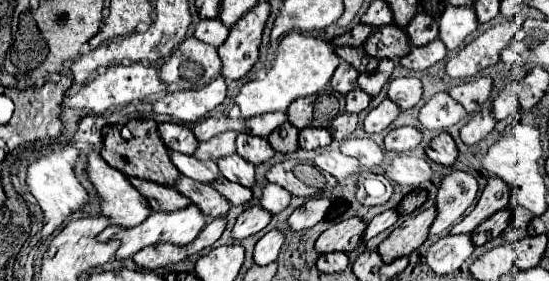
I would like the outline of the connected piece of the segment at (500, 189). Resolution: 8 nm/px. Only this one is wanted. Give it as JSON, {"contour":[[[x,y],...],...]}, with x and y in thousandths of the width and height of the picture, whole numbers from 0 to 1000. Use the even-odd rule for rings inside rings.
{"contour":[[[894,626],[883,676],[876,683],[876,705],[865,726],[865,740],[821,811],[821,833],[858,833],[880,783],[887,783],[905,747],[920,740],[927,726],[927,705],[931,705],[931,690],[927,690],[923,648]]]}

